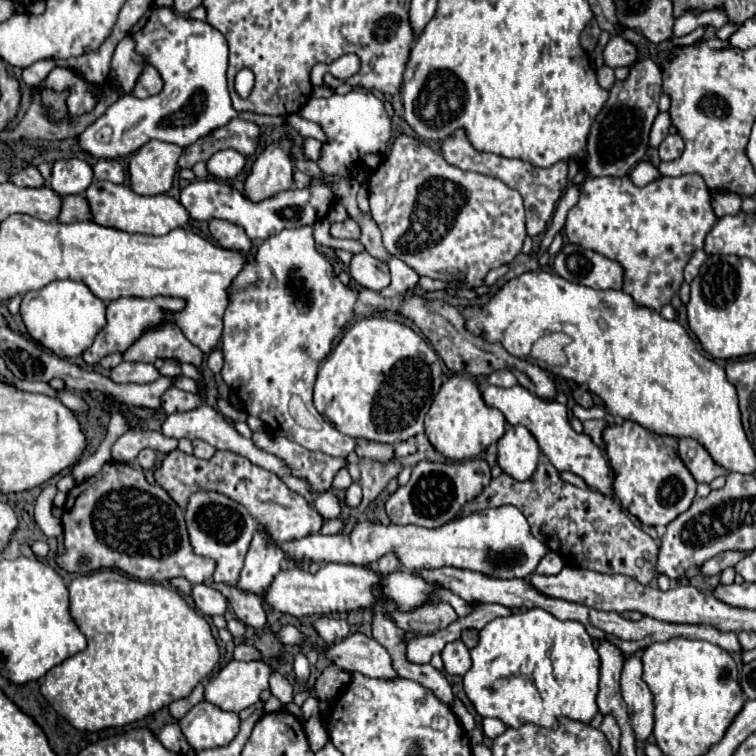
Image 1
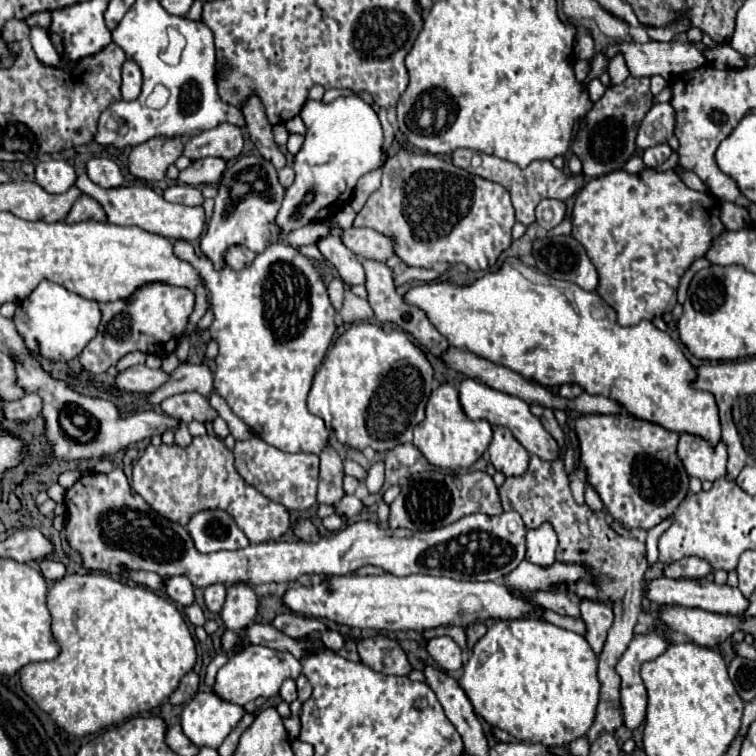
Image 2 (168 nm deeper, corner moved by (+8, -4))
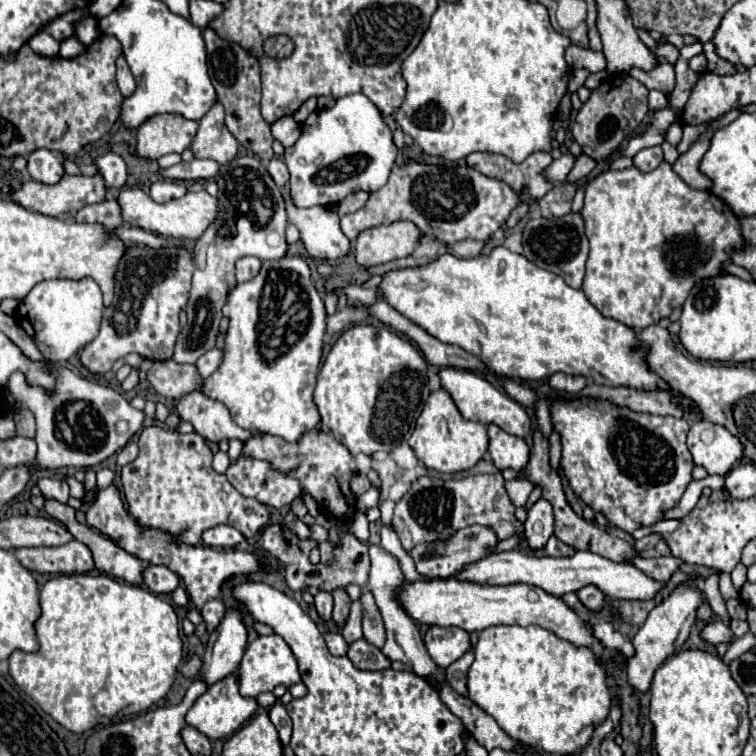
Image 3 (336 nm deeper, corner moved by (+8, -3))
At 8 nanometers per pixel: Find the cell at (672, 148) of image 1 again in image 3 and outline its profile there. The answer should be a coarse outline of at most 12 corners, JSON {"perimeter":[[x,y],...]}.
{"perimeter":[[648,147],[634,155],[640,171],[652,171],[664,161],[662,147]]}

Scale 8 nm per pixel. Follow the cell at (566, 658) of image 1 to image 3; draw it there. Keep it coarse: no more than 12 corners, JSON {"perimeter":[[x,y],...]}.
{"perimeter":[[538,625],[480,631],[468,697],[502,731],[578,753],[606,669]]}

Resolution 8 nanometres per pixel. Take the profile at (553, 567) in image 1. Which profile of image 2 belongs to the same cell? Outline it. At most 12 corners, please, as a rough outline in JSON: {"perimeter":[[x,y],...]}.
{"perimeter":[[544,522],[526,534],[526,560],[538,566],[554,562],[558,540]]}

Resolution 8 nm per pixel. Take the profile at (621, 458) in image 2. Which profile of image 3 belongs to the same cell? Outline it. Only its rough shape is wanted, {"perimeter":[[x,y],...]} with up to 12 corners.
{"perimeter":[[550,405],[574,493],[632,533],[692,481],[686,419]]}

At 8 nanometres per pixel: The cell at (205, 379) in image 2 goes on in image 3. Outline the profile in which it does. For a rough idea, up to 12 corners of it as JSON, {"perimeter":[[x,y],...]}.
{"perimeter":[[210,349],[196,361],[202,381],[218,369],[222,351]]}

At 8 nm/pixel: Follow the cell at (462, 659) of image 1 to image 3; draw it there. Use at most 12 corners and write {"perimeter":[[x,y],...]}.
{"perimeter":[[430,627],[424,635],[438,667],[448,667],[470,649],[458,627]]}

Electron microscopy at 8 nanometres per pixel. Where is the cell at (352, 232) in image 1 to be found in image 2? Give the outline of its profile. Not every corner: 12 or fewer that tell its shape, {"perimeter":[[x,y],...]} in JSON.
{"perimeter":[[348,228],[342,242],[360,260],[386,262],[394,238],[372,228]]}

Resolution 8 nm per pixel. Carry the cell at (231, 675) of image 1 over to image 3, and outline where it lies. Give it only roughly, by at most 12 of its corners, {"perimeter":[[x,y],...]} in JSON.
{"perimeter":[[280,635],[256,637],[238,667],[242,697],[300,681]]}

